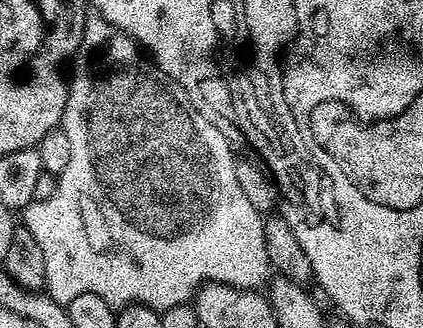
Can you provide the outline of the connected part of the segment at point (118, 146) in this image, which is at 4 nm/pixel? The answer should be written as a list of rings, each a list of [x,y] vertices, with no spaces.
[[[88,17],[83,29],[81,44],[73,55],[73,65],[69,70],[67,103],[61,129],[68,134],[70,141],[69,164],[58,175],[55,191],[49,200],[32,201],[21,211],[22,225],[33,234],[45,258],[45,290],[53,300],[66,304],[73,300],[73,296],[93,292],[93,296],[101,296],[101,300],[116,308],[134,304],[162,312],[175,305],[190,303],[195,291],[205,282],[220,282],[237,286],[240,290],[254,290],[268,281],[272,269],[266,256],[265,218],[257,208],[253,208],[253,204],[249,204],[248,198],[241,192],[235,167],[237,158],[236,155],[231,155],[232,143],[228,142],[216,123],[201,116],[201,112],[193,108],[193,100],[189,100],[185,88],[161,72],[150,57],[141,52],[138,42],[121,33],[104,18]]]

